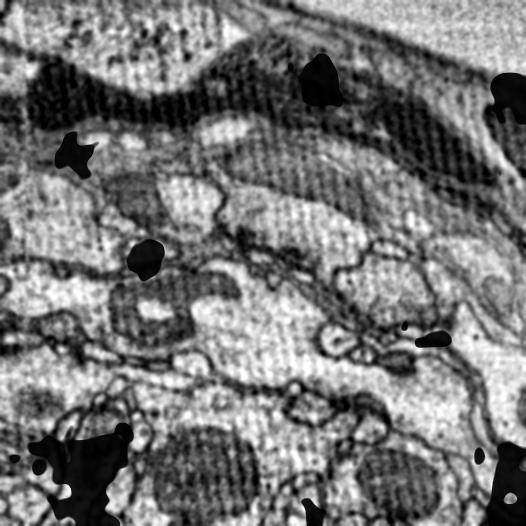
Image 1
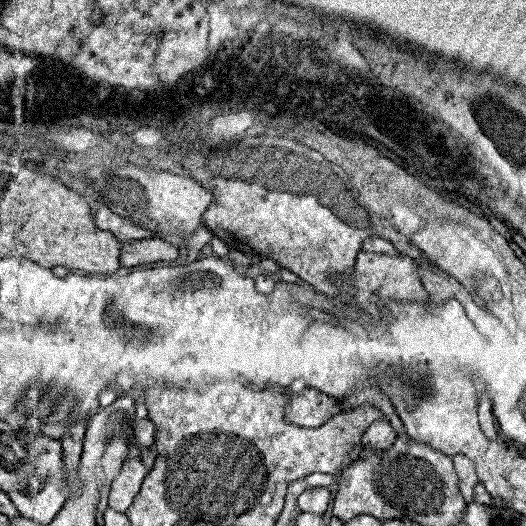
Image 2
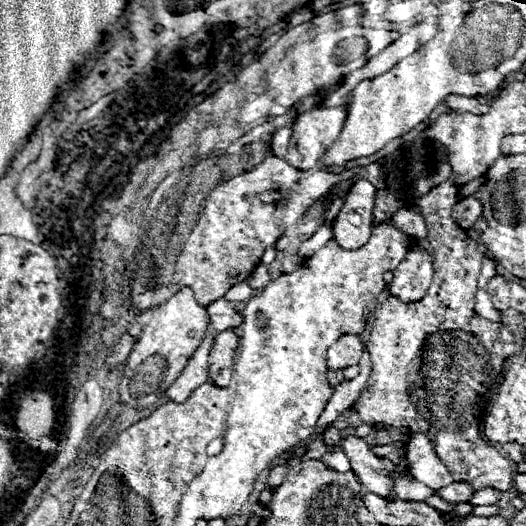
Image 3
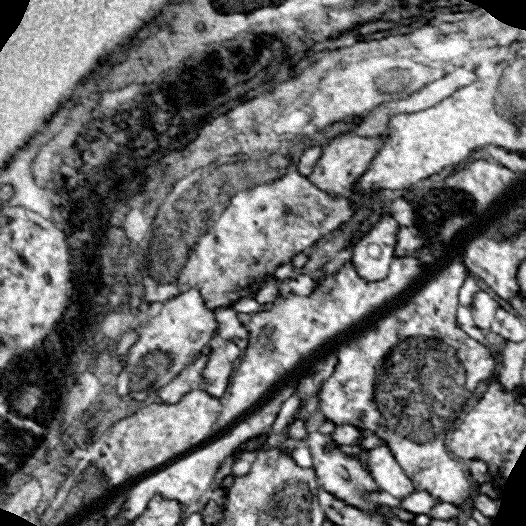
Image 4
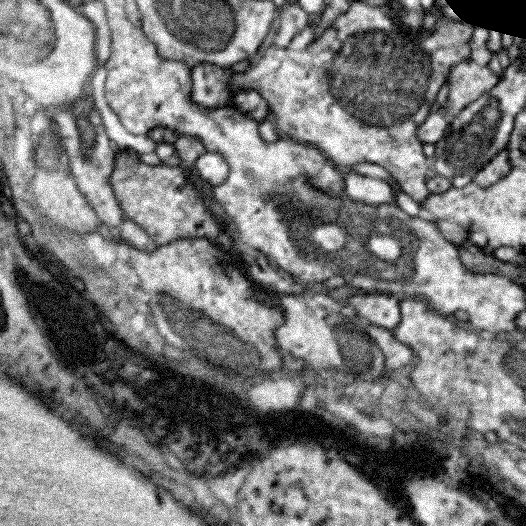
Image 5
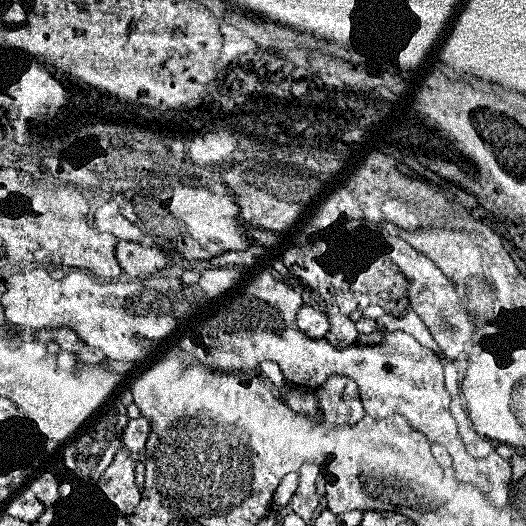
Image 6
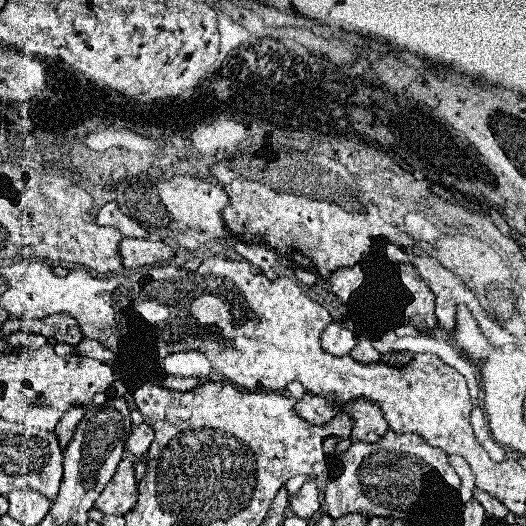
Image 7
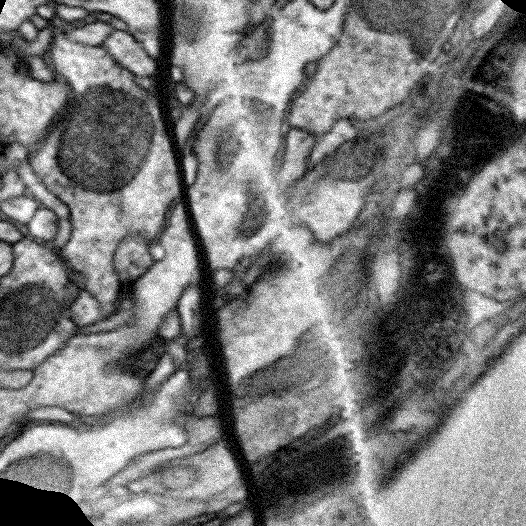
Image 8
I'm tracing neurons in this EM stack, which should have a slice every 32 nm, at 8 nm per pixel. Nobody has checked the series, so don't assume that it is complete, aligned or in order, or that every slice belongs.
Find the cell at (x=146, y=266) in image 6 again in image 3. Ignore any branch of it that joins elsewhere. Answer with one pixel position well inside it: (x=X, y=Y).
(x=220, y=363)

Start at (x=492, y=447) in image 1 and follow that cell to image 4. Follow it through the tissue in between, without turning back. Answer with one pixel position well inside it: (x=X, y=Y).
(x=502, y=157)

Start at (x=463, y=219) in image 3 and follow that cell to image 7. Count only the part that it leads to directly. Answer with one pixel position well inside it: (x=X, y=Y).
(x=370, y=425)

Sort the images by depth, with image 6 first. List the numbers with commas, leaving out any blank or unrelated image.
6, 5, 7, 1, 8, 2, 4, 3

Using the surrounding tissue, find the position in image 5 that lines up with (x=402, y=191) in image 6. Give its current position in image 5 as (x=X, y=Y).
(x=89, y=267)

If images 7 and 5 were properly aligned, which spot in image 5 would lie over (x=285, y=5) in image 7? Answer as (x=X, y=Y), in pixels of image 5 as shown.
(x=167, y=504)

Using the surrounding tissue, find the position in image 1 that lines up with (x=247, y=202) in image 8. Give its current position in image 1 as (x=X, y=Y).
(x=198, y=294)

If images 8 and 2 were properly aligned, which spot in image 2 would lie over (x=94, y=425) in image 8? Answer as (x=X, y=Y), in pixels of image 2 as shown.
(x=483, y=380)

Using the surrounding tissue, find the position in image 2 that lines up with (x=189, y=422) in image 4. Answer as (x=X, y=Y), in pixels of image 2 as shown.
(x=88, y=250)

